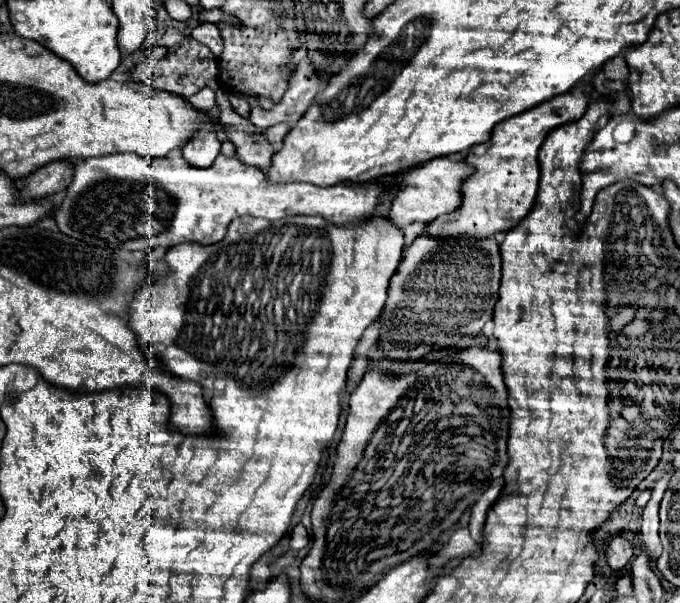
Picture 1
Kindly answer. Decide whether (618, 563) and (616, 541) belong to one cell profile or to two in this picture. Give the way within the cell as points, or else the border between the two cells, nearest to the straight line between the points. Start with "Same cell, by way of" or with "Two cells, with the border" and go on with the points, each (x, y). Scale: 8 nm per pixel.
Same cell, by way of (619, 553)

